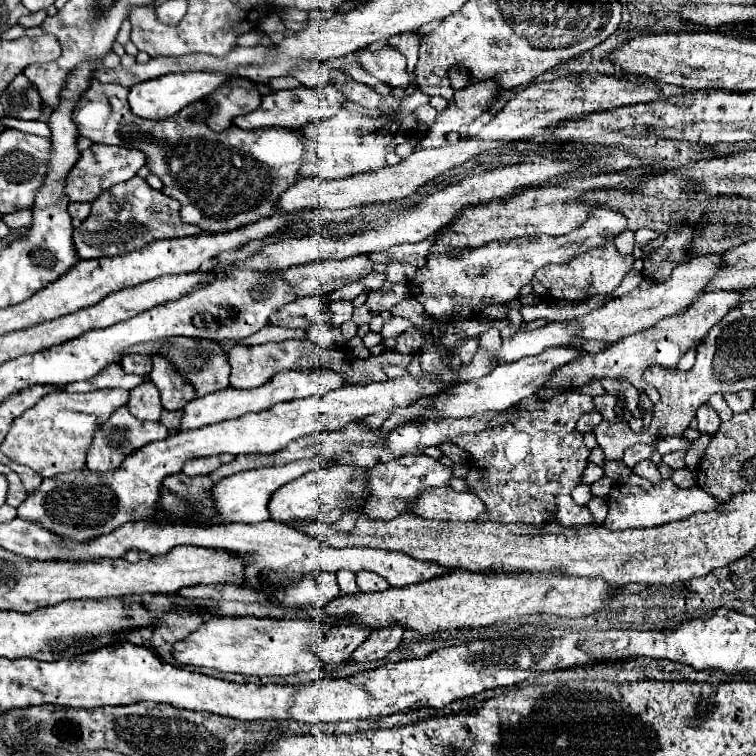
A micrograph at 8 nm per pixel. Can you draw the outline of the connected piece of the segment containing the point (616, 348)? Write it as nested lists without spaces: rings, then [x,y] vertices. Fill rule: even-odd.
[[[714,290],[714,292],[708,292],[700,298],[696,298],[696,302],[688,308],[688,312],[684,312],[680,316],[674,316],[674,318],[664,318],[662,322],[658,322],[656,326],[652,326],[652,328],[648,328],[640,334],[620,338],[620,342],[608,346],[604,352],[584,354],[582,358],[570,362],[568,366],[562,366],[552,376],[552,382],[548,382],[548,386],[544,386],[540,392],[536,392],[536,396],[544,396],[548,390],[556,392],[556,390],[572,388],[572,386],[584,386],[592,378],[626,378],[638,388],[640,393],[645,393],[655,404],[660,396],[656,389],[653,389],[650,384],[644,381],[642,372],[652,364],[658,364],[664,368],[676,368],[684,354],[688,350],[696,350],[700,340],[704,340],[704,334],[708,334],[708,330],[716,322],[720,322],[728,314],[728,310],[732,310],[740,304],[742,294],[744,294],[744,290],[734,290],[734,292],[732,290]]]

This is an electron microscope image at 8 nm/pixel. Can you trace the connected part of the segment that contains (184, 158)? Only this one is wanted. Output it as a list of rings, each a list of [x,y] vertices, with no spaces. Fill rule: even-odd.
[[[196,102],[196,104],[186,106],[184,110],[180,110],[180,114],[176,114],[176,116],[172,116],[172,118],[166,118],[164,122],[148,122],[148,120],[144,120],[144,118],[136,118],[136,116],[130,112],[130,108],[124,104],[124,106],[114,114],[114,116],[116,116],[114,126],[102,128],[102,130],[100,130],[100,140],[94,140],[94,142],[100,142],[100,144],[118,144],[118,146],[128,146],[128,148],[138,148],[138,150],[142,150],[142,152],[146,154],[146,158],[148,158],[148,164],[146,164],[146,166],[152,170],[152,174],[156,174],[156,176],[164,182],[162,194],[166,194],[166,196],[178,200],[178,202],[182,204],[180,210],[180,217],[182,220],[184,220],[186,224],[196,224],[196,226],[200,226],[204,232],[226,232],[226,230],[236,230],[236,228],[246,226],[246,224],[250,224],[250,222],[256,222],[256,220],[260,220],[260,218],[272,216],[272,214],[276,212],[274,202],[276,202],[278,194],[280,194],[282,190],[286,190],[292,182],[296,182],[296,178],[298,178],[298,168],[300,168],[302,156],[304,156],[304,142],[296,136],[296,132],[284,128],[248,130],[248,132],[246,132],[246,130],[240,130],[238,126],[230,126],[230,128],[224,130],[224,132],[214,132],[214,130],[210,130],[204,122],[192,120],[194,116],[202,116],[202,112],[204,112],[204,108],[206,108],[204,102]]]

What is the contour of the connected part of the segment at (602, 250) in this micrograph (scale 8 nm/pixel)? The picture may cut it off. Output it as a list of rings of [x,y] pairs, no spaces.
[[[608,240],[608,242],[602,242],[598,248],[592,248],[590,252],[570,260],[564,266],[548,264],[540,268],[532,278],[532,288],[534,288],[534,294],[544,300],[552,298],[552,300],[582,302],[582,300],[588,300],[590,296],[608,294],[614,288],[618,288],[622,278],[632,270],[632,264],[634,264],[634,256],[622,256],[616,250],[614,240]]]

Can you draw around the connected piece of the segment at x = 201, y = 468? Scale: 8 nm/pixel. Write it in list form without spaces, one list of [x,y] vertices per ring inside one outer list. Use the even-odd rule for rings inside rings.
[[[222,454],[222,456],[210,456],[210,458],[194,458],[194,460],[188,460],[184,464],[184,474],[188,476],[198,476],[198,474],[210,474],[212,470],[216,470],[218,466],[222,464],[228,464],[232,462],[234,456],[232,454]]]

